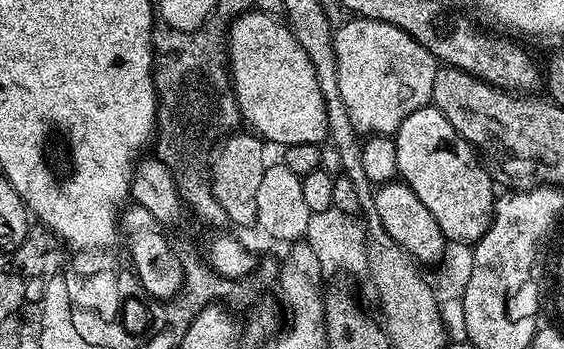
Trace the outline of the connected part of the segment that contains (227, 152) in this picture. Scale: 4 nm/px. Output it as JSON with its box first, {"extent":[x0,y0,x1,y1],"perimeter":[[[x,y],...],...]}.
{"extent":[208,132,268,227],"perimeter":[[[234,132],[229,142],[217,143],[213,147],[212,166],[208,173],[211,190],[216,194],[219,207],[226,213],[225,221],[229,225],[253,227],[257,220],[256,195],[268,165],[267,147],[259,135],[253,132],[242,133]]]}

